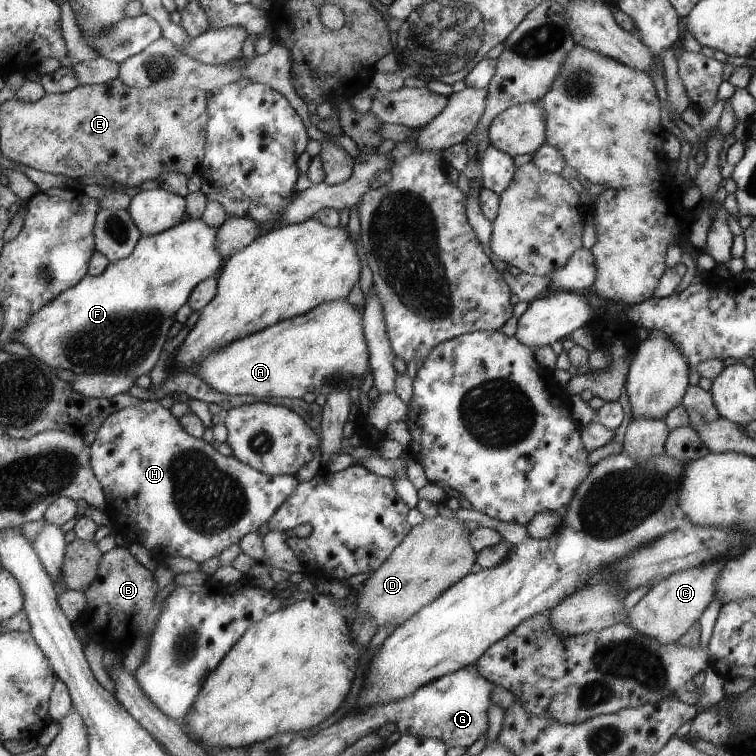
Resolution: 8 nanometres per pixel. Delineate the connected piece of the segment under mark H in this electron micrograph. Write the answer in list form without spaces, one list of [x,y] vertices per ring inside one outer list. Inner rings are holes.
[[[142,401],[138,406],[126,407],[118,412],[112,413],[103,425],[97,430],[96,438],[91,444],[91,467],[95,471],[96,478],[104,486],[104,494],[108,498],[108,506],[106,506],[105,512],[111,518],[111,494],[114,496],[126,496],[128,500],[130,498],[136,498],[136,502],[132,502],[134,506],[138,504],[138,512],[140,512],[140,524],[146,522],[146,536],[134,536],[136,542],[142,542],[144,546],[148,546],[155,556],[158,556],[158,560],[163,564],[165,559],[170,556],[183,556],[184,558],[190,558],[194,562],[208,561],[212,557],[220,557],[224,548],[228,548],[232,545],[238,545],[240,540],[246,536],[249,532],[263,532],[266,529],[266,524],[274,516],[275,512],[287,501],[288,497],[291,497],[292,493],[295,493],[295,488],[300,484],[296,476],[294,475],[276,475],[272,476],[266,473],[261,473],[251,466],[241,463],[237,458],[233,456],[224,456],[218,449],[213,446],[212,443],[208,443],[203,439],[195,439],[192,435],[189,435],[184,426],[182,426],[177,418],[170,413],[170,409],[163,408],[158,401]]]

